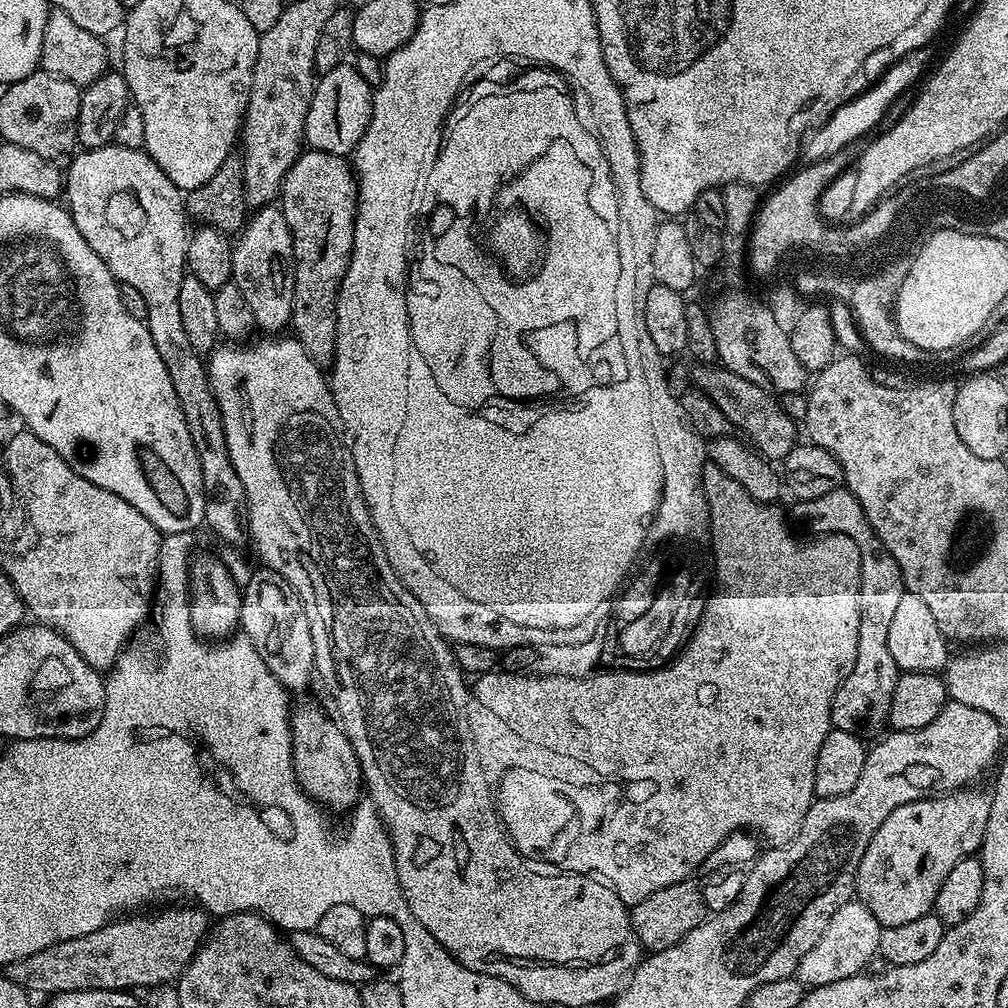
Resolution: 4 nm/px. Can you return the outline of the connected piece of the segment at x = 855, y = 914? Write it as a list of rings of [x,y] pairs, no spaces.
[[[853,898],[847,900],[842,906],[838,906],[834,918],[826,922],[826,930],[822,930],[822,938],[802,954],[802,962],[798,962],[794,973],[797,980],[805,989],[811,990],[818,986],[826,986],[830,982],[842,982],[842,978],[861,975],[864,968],[878,956],[878,938],[881,925],[870,910],[859,900]]]

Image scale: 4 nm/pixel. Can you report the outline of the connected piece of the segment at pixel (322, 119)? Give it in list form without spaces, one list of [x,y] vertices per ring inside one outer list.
[[[351,63],[339,64],[334,70],[323,73],[317,79],[310,110],[306,114],[304,139],[307,147],[343,157],[355,153],[362,134],[366,134],[366,126],[370,126],[373,95],[374,89]]]

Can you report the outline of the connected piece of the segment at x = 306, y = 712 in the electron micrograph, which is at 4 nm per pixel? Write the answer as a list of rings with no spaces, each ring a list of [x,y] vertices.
[[[302,706],[291,713],[292,766],[296,780],[309,797],[331,811],[346,812],[359,803],[363,776],[352,743],[339,723],[329,716],[314,706]]]

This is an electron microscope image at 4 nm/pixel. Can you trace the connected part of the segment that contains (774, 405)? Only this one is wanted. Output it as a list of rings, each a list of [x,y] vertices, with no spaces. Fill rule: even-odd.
[[[703,365],[694,374],[695,387],[708,396],[719,412],[732,424],[733,429],[742,433],[755,450],[770,462],[783,461],[786,454],[798,442],[797,423],[785,414],[779,403],[760,386],[747,382],[723,366]]]

